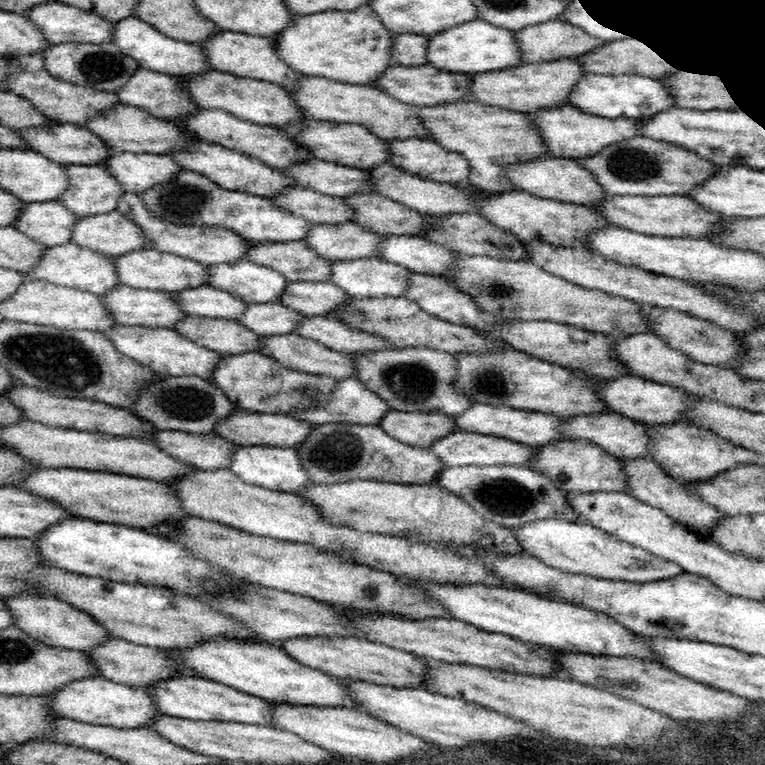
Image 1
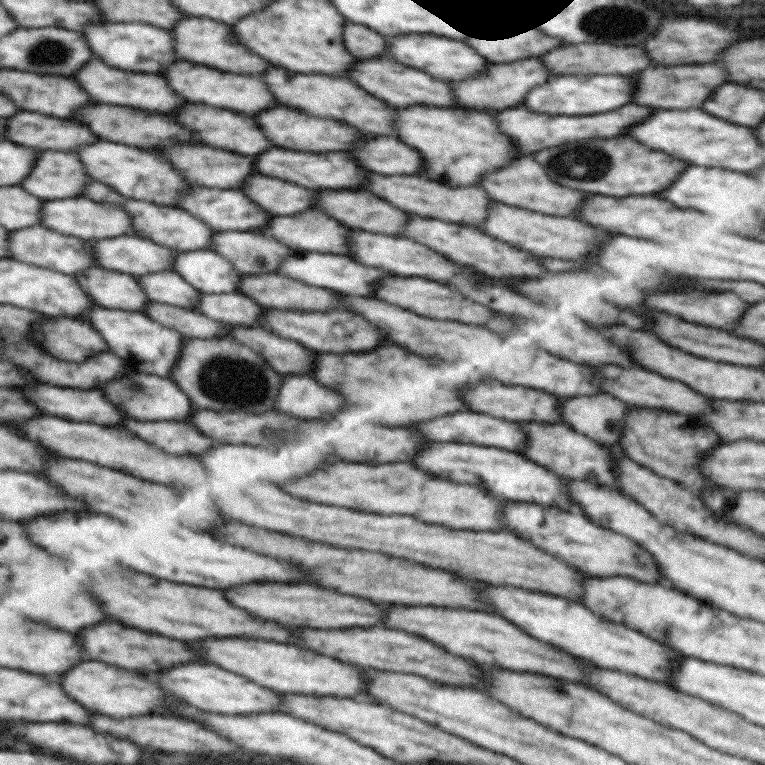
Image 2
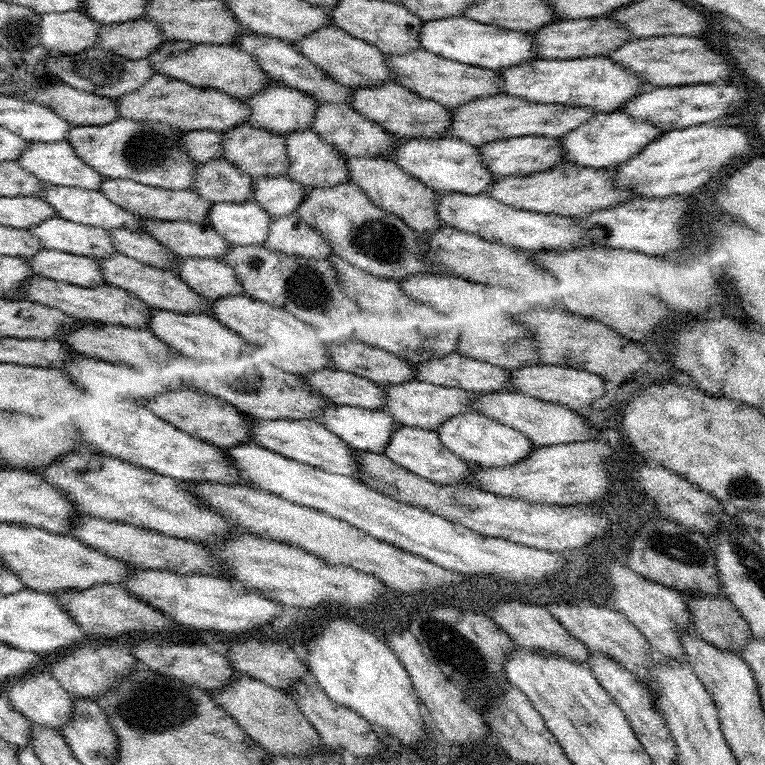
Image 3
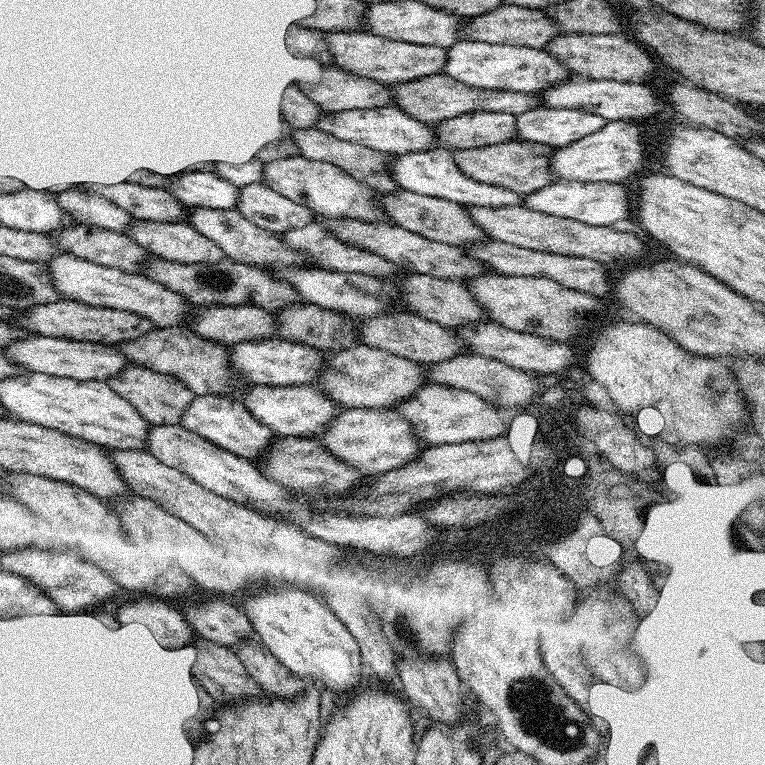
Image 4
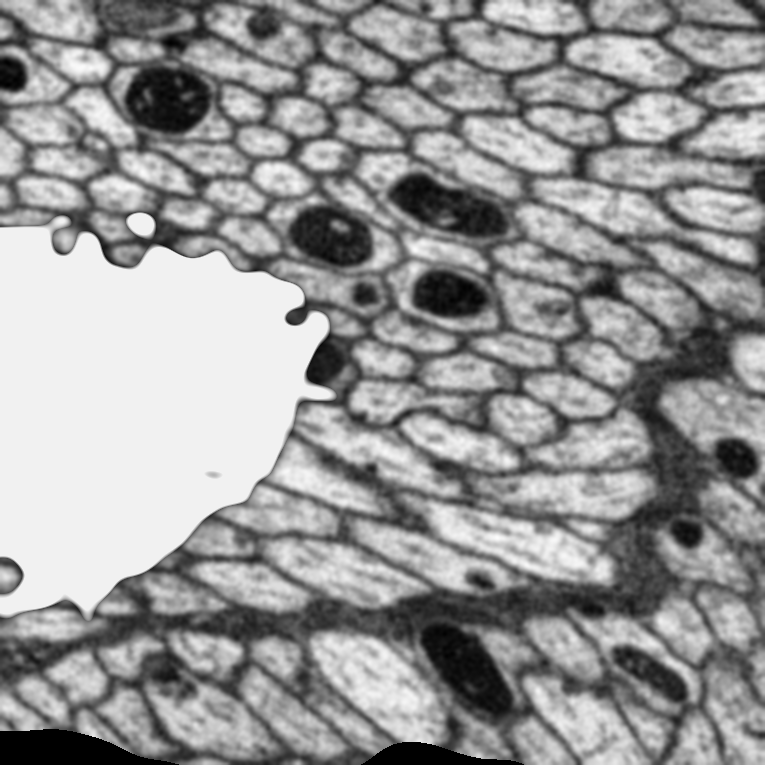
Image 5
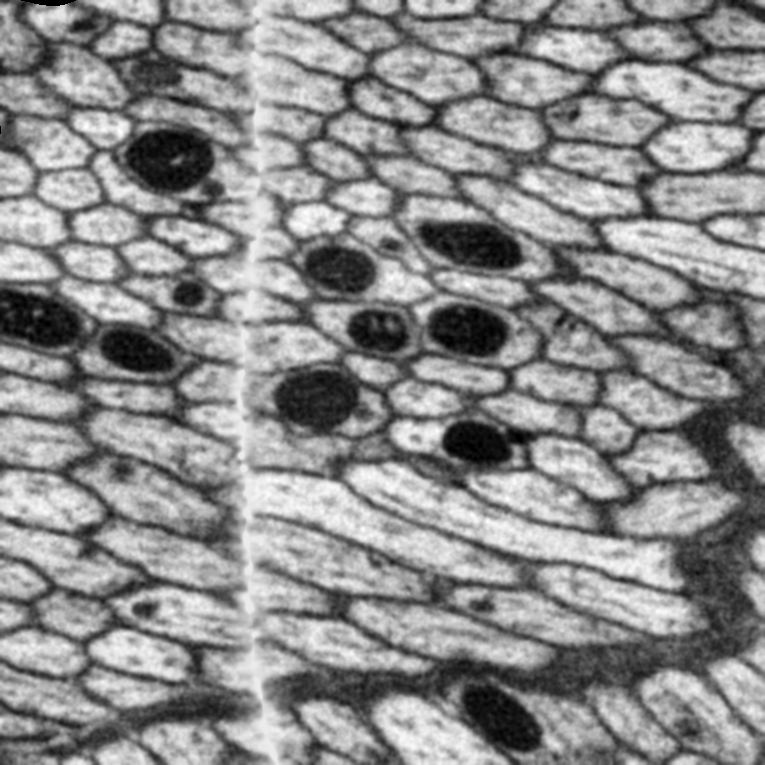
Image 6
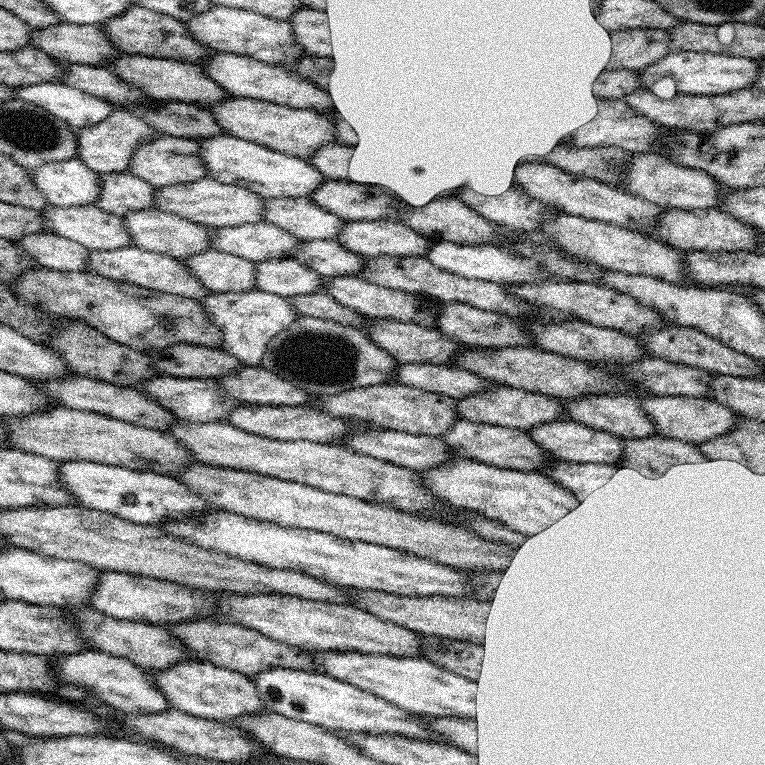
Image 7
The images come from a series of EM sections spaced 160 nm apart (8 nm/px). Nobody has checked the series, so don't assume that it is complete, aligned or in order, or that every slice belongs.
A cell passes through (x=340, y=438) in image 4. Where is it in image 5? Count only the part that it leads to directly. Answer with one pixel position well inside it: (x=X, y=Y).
(x=454, y=442)

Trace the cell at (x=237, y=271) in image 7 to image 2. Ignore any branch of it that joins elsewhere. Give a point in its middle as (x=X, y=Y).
(x=110, y=290)

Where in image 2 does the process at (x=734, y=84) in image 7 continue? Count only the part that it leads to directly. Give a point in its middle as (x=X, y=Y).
(x=568, y=96)

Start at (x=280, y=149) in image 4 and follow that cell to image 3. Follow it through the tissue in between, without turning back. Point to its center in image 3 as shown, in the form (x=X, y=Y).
(x=309, y=161)

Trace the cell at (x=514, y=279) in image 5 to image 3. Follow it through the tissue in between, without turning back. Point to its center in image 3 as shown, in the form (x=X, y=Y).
(x=493, y=339)

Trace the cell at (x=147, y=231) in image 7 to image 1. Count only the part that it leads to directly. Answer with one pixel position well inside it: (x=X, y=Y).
(x=68, y=265)

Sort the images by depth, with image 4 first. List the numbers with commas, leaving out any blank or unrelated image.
4, 3, 5, 6, 1, 2, 7

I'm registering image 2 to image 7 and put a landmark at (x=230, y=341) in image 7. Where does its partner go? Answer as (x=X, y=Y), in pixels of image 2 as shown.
(x=162, y=364)

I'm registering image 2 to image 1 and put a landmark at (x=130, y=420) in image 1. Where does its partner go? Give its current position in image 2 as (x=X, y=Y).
(x=65, y=395)

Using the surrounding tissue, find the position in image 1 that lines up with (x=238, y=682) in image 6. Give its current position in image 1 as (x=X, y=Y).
(x=249, y=717)

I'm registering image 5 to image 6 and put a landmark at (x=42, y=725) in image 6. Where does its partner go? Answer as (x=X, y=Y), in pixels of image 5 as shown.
(x=29, y=665)

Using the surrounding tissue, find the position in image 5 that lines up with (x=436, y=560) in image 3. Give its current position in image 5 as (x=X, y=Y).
(x=418, y=534)

